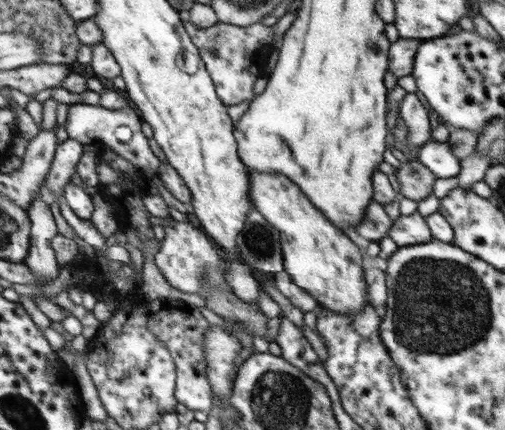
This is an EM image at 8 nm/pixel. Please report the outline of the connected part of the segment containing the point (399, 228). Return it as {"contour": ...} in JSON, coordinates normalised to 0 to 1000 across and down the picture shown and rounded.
{"contour":[[[828,491],[812,502],[794,500],[780,514],[768,547],[790,574],[853,563],[859,553],[844,521],[844,507]]]}

